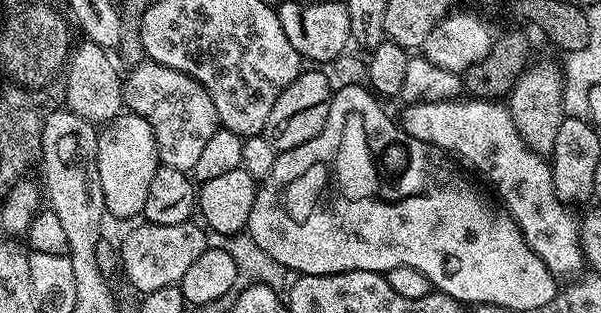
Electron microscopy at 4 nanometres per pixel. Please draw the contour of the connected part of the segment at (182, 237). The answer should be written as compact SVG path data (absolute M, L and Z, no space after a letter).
M190 220L183 224L150 223L135 227L126 236L125 243L120 243L119 246L120 269L123 274L125 270L126 280L135 289L141 290L142 295L180 284L187 268L191 268L191 264L195 264L195 260L199 260L199 256L203 256L207 248L206 231L195 223L196 221Z

